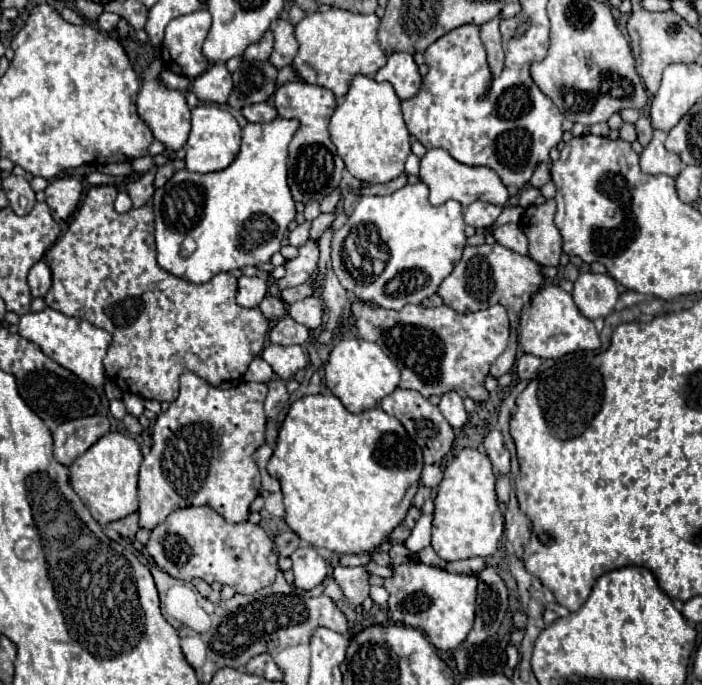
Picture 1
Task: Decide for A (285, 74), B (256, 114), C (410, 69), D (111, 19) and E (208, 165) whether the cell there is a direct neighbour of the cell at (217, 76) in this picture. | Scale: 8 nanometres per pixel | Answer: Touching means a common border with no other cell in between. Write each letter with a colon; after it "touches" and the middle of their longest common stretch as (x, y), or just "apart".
A: apart
B: apart
C: apart
D: apart
E: touches (212, 103)

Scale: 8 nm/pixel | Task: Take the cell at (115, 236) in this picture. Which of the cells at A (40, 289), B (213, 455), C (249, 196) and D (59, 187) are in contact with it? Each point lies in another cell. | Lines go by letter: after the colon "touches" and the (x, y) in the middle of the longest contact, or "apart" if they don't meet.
A: touches (51, 276)
B: touches (195, 374)
C: touches (168, 270)
D: touches (78, 206)

